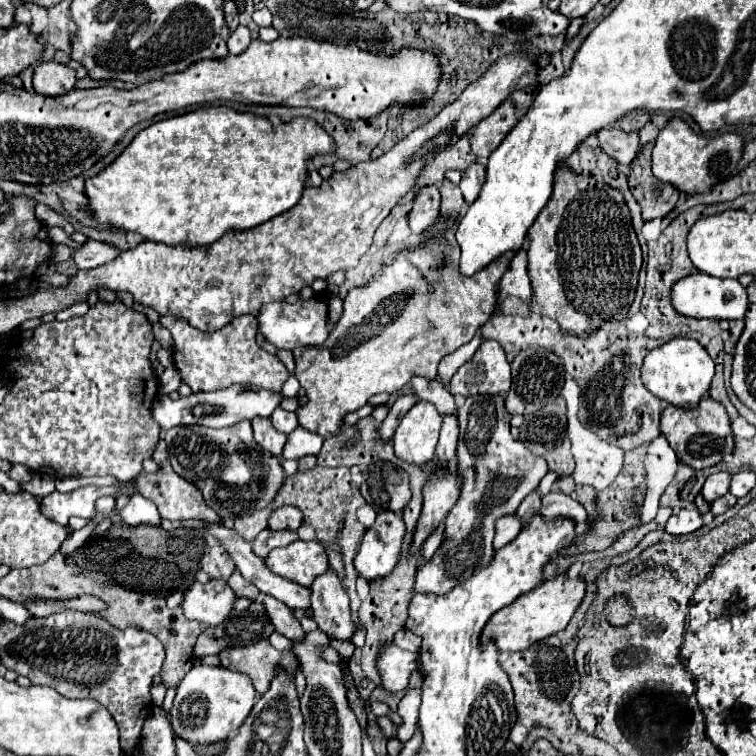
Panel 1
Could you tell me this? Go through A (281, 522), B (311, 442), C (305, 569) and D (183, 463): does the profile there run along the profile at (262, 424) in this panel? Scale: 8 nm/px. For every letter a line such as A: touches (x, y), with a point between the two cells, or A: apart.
A: apart
B: touches (284, 446)
C: apart
D: touches (259, 444)

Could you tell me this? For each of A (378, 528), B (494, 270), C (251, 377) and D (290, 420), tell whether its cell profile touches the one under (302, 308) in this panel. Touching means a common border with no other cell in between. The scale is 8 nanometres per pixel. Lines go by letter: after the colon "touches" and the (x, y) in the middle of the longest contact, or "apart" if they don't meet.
A: apart
B: touches (313, 347)
C: touches (257, 326)
D: apart

